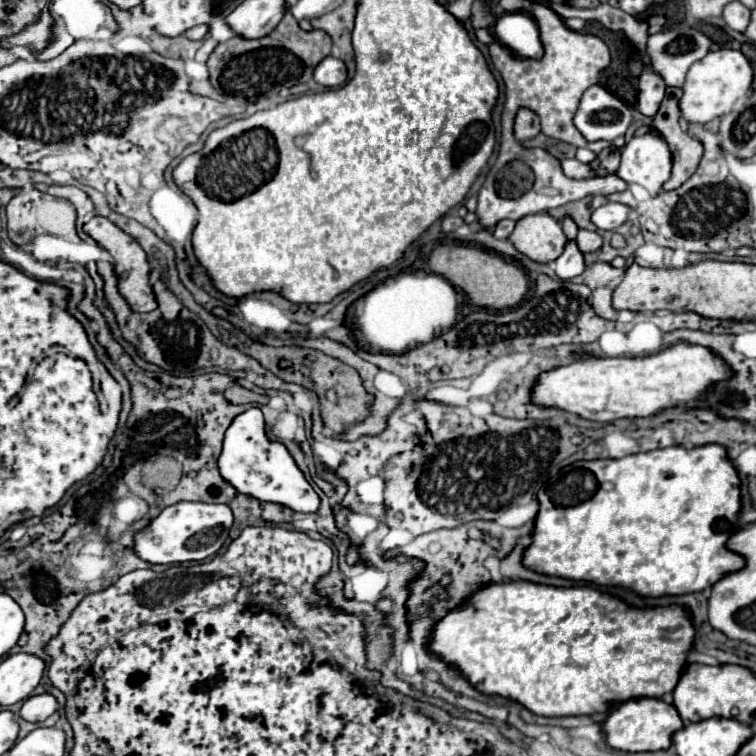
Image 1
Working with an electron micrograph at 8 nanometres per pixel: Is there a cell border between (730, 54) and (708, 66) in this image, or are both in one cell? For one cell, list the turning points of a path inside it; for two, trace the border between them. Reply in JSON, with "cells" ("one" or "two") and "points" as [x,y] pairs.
{"cells":"one","points":[[711,68]]}

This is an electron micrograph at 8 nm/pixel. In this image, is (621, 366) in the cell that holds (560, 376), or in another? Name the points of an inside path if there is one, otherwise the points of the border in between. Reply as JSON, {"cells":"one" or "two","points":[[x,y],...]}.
{"cells":"one","points":[[595,375]]}

